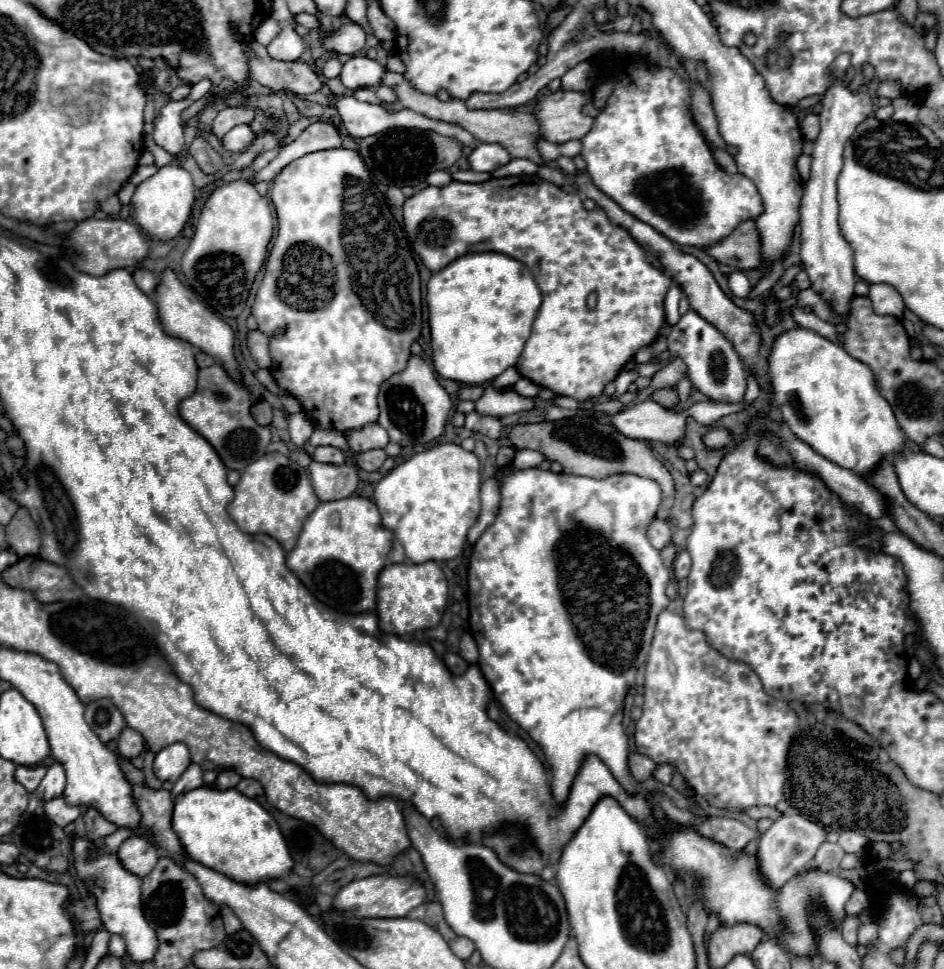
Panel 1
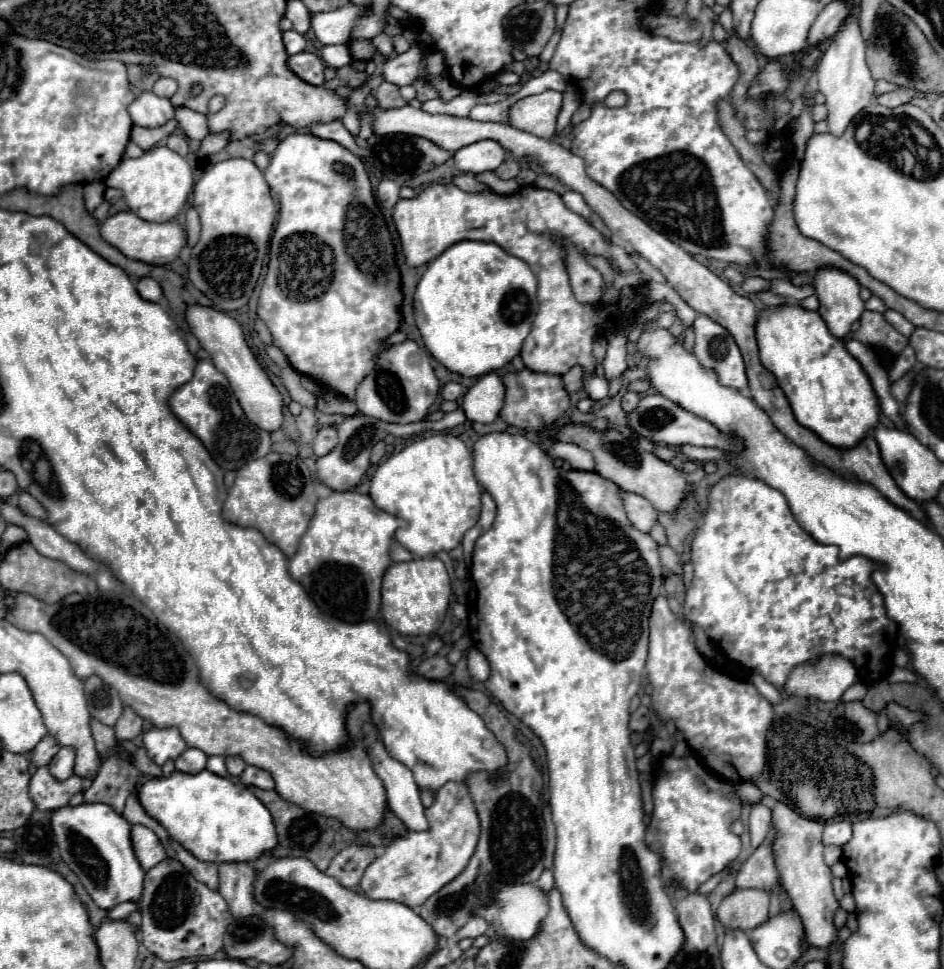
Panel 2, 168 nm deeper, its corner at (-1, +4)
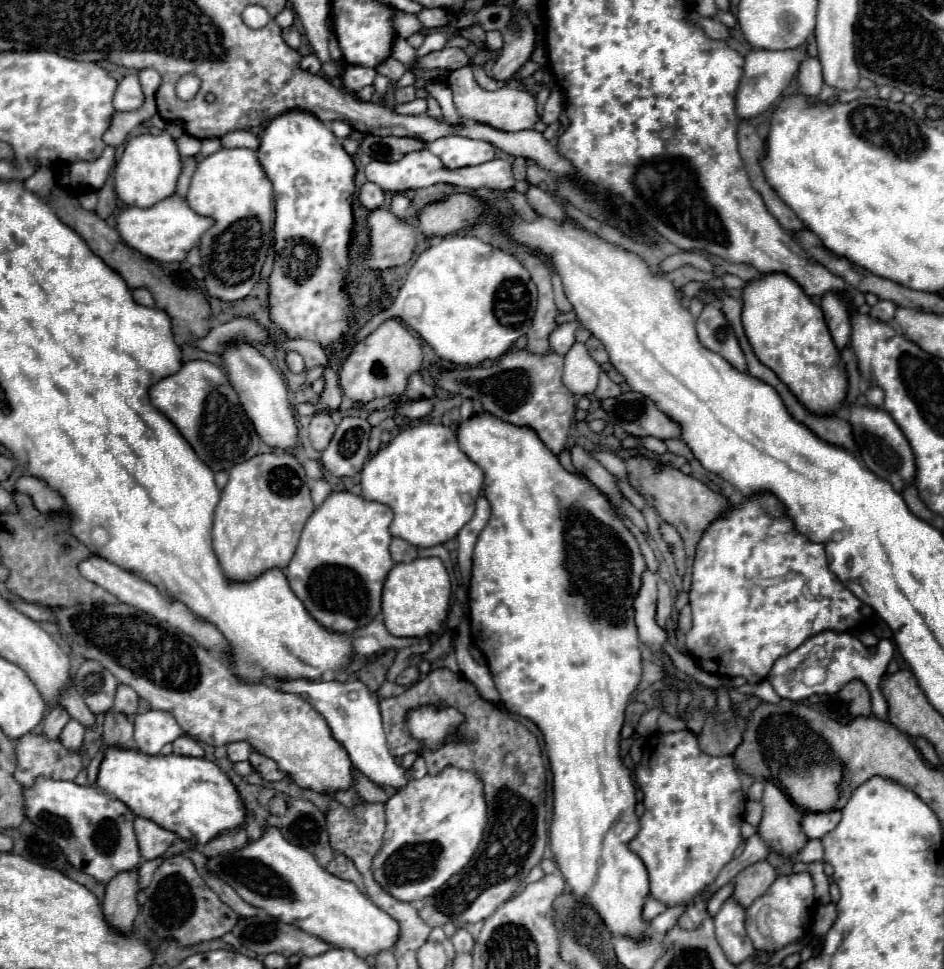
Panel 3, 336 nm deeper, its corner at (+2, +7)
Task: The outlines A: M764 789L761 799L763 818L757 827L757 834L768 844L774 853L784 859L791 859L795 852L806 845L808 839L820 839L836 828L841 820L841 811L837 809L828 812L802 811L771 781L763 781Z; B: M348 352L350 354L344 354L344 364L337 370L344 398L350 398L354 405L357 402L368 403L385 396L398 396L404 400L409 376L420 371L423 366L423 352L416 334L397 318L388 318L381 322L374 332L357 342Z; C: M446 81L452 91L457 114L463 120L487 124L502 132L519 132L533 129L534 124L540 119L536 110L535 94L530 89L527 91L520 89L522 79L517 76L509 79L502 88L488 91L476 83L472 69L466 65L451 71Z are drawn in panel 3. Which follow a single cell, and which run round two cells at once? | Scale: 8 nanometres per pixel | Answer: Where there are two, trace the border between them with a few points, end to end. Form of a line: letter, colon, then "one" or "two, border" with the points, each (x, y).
A: two, border (802, 811), (799, 819), (801, 831), (809, 838)
B: one
C: one

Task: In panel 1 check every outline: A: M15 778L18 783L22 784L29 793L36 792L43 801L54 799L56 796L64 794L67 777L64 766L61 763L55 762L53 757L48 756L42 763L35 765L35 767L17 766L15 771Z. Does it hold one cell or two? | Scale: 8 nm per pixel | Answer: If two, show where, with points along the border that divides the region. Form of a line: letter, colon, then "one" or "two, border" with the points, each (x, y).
A: two, border (54, 761), (37, 784), (34, 789), (35, 791)

